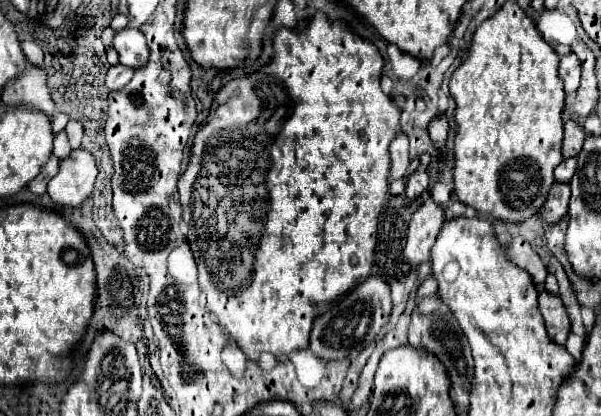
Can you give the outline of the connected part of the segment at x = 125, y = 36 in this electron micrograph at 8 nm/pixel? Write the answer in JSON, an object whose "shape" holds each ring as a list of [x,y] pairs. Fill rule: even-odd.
{"shape":[[[125,27],[125,29],[117,31],[117,35],[113,39],[113,47],[119,53],[121,65],[139,69],[139,67],[147,65],[147,61],[149,61],[149,47],[139,29]]]}

